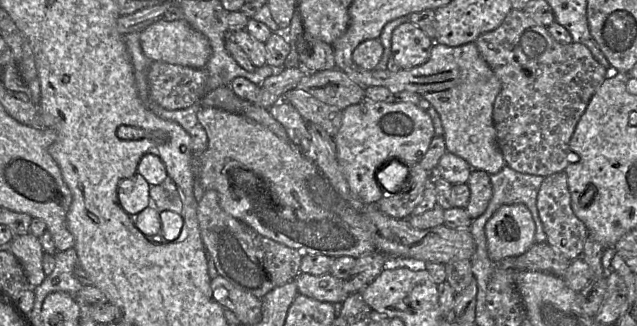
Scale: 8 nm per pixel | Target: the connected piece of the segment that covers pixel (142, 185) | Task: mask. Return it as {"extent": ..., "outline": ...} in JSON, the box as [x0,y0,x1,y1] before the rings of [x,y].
{"extent":[118,173,153,218],"outline":[[[136,173],[133,177],[123,180],[118,189],[118,201],[120,206],[131,216],[142,209],[139,218],[148,211],[153,210],[149,207],[151,185],[140,174]]]}

